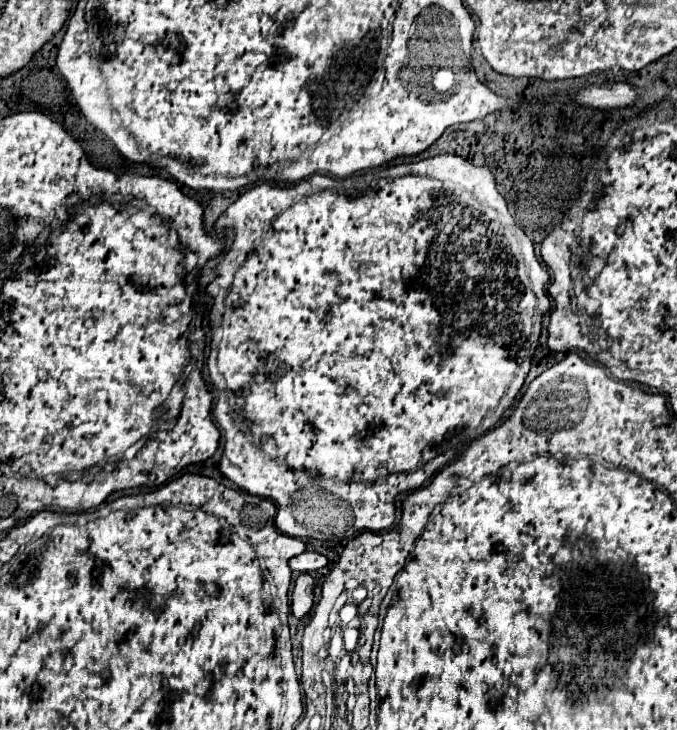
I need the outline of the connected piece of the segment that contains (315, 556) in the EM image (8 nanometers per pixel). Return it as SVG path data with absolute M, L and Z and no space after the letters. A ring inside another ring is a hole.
M306 550L306 552L302 552L300 556L290 558L288 564L290 564L290 568L292 568L294 572L312 572L312 570L324 568L324 566L328 564L328 560L326 560L326 556L322 556L322 554L318 554L318 552L308 552L308 550Z

